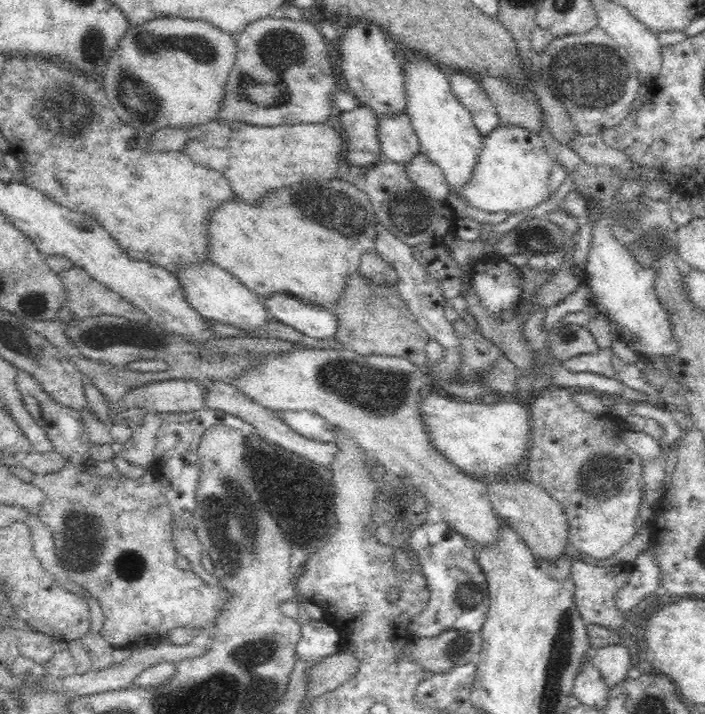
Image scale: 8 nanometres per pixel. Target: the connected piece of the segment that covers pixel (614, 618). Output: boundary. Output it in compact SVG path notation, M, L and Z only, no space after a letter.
M576 560L570 568L572 580L574 580L574 602L578 606L578 612L584 616L586 622L598 624L604 628L620 628L626 622L626 612L616 608L616 592L624 588L626 578L630 576L634 568L626 564L616 564L616 566L594 566L592 562L580 562Z

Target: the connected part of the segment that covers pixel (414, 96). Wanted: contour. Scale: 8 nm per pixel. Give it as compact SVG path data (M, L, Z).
M416 54L414 60L408 58L410 56L402 58L402 74L406 82L406 114L418 136L422 154L438 164L438 168L442 168L450 186L456 186L456 190L462 192L472 182L484 134L478 132L470 110L452 92L450 74Z

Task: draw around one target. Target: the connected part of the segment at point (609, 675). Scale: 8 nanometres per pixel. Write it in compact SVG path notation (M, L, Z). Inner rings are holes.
M614 644L598 648L592 656L592 666L602 674L608 686L618 686L628 678L634 660L626 644Z

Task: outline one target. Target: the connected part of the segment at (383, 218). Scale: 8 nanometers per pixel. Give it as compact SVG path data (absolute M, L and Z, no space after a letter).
M380 160L378 164L366 168L364 182L364 192L370 196L380 226L394 238L406 242L406 246L416 248L422 242L430 242L430 246L444 246L444 238L448 234L454 236L456 210L446 202L432 200L428 192L418 188L416 182L408 178L406 168L402 164L392 160Z

